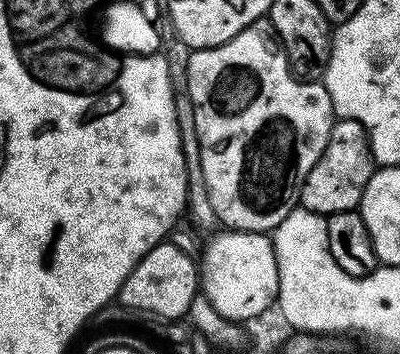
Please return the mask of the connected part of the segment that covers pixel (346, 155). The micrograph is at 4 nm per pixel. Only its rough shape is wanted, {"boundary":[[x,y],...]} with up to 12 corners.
{"boundary":[[338,119],[300,189],[301,210],[358,211],[375,170],[370,138]]}

